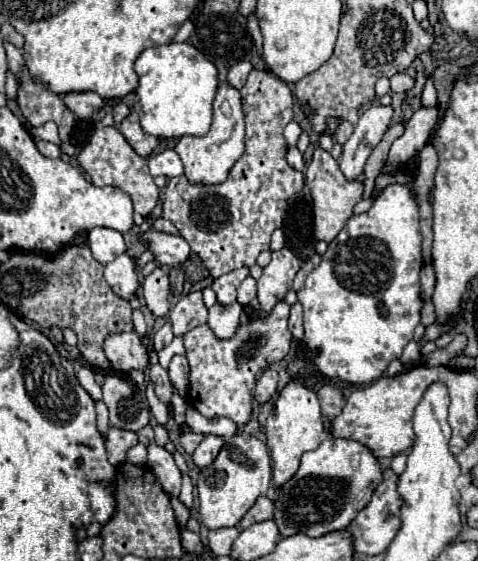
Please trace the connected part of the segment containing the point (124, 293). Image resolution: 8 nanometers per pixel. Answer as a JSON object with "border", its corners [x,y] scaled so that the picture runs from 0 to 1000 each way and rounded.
{"border":[[[255,451],[234,469],[218,476],[218,497],[251,533],[280,533],[289,522],[289,490],[280,483],[280,465]]]}

